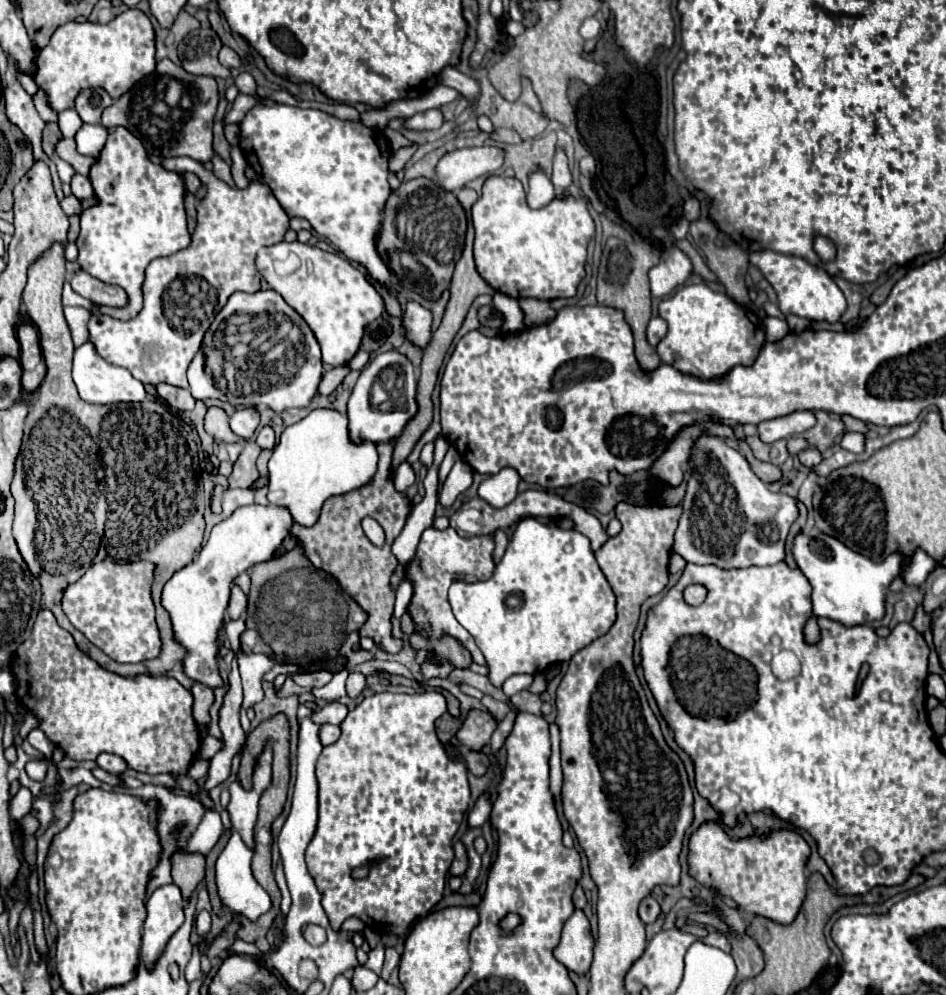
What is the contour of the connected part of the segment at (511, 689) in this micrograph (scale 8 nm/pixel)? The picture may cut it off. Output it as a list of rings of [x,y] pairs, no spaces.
[[[516,674],[516,676],[510,676],[510,678],[504,682],[502,690],[504,690],[506,696],[512,696],[512,694],[516,694],[516,692],[520,692],[520,690],[526,690],[526,688],[532,684],[532,680],[534,680],[532,674]]]

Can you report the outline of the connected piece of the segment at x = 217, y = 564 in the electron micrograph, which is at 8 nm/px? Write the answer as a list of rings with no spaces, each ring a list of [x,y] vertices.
[[[242,506],[232,516],[224,518],[210,532],[208,542],[202,546],[198,558],[184,570],[176,572],[164,586],[162,606],[168,610],[174,636],[184,644],[188,656],[184,660],[184,672],[190,680],[202,682],[210,688],[222,686],[216,668],[216,638],[224,624],[224,612],[230,598],[230,586],[250,566],[270,560],[280,548],[282,540],[290,534],[292,516],[284,508],[272,506]]]

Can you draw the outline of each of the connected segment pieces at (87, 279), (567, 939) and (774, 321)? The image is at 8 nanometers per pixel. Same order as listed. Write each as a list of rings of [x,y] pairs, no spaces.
[[[78,270],[72,276],[70,286],[76,294],[92,300],[96,306],[116,306],[116,308],[120,308],[128,302],[128,296],[124,296],[124,290],[120,286],[104,284],[104,282],[92,278],[84,270]]]
[[[575,909],[562,930],[562,944],[554,950],[554,956],[572,972],[588,974],[592,962],[595,940],[590,934],[588,918],[581,909]]]
[[[764,318],[764,328],[766,328],[766,342],[776,342],[776,340],[782,340],[790,330],[788,330],[788,324],[786,320],[780,320],[780,318]]]

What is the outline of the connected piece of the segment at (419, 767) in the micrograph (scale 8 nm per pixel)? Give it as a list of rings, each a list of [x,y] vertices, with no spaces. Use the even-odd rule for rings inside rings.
[[[428,690],[428,692],[420,692],[420,694],[394,694],[394,692],[382,692],[382,694],[372,694],[368,698],[364,698],[362,704],[358,704],[352,712],[348,712],[348,716],[344,718],[344,722],[340,724],[342,728],[342,736],[338,742],[326,746],[320,754],[320,760],[316,764],[316,778],[318,778],[318,798],[320,798],[320,812],[318,812],[318,828],[314,838],[310,840],[308,848],[306,848],[306,864],[308,864],[308,872],[314,878],[318,892],[322,894],[322,906],[328,914],[328,920],[332,924],[334,930],[340,928],[340,924],[350,918],[350,916],[364,916],[360,918],[370,930],[378,932],[378,934],[396,934],[396,936],[406,936],[408,930],[412,928],[412,924],[424,914],[428,916],[430,910],[440,902],[442,894],[444,894],[444,884],[446,884],[446,872],[452,864],[454,858],[454,850],[452,850],[452,836],[456,834],[466,810],[468,810],[468,802],[470,802],[470,788],[468,788],[468,770],[462,762],[452,762],[440,740],[436,738],[434,732],[434,722],[446,712],[446,698],[440,692]],[[376,860],[376,864],[370,868],[368,876],[362,880],[352,878],[352,870],[356,866],[362,866],[366,862]]]

